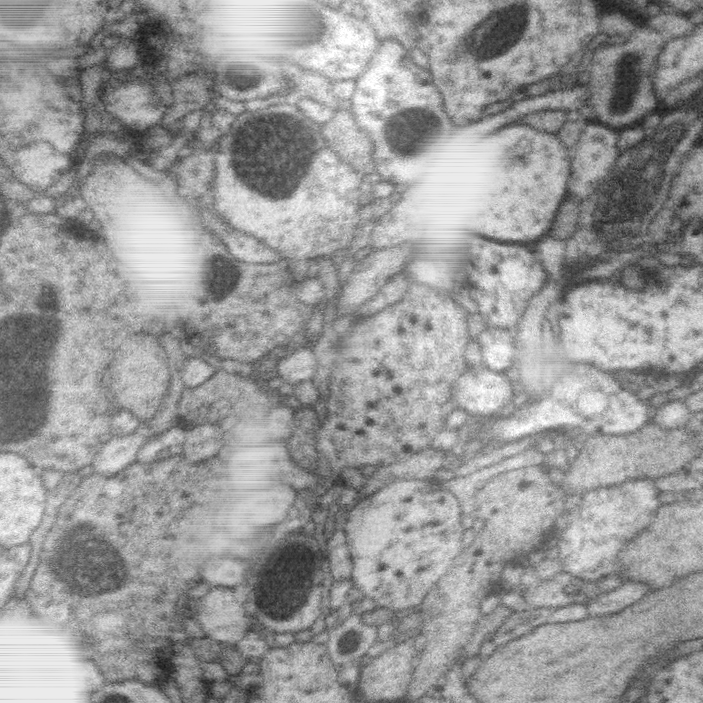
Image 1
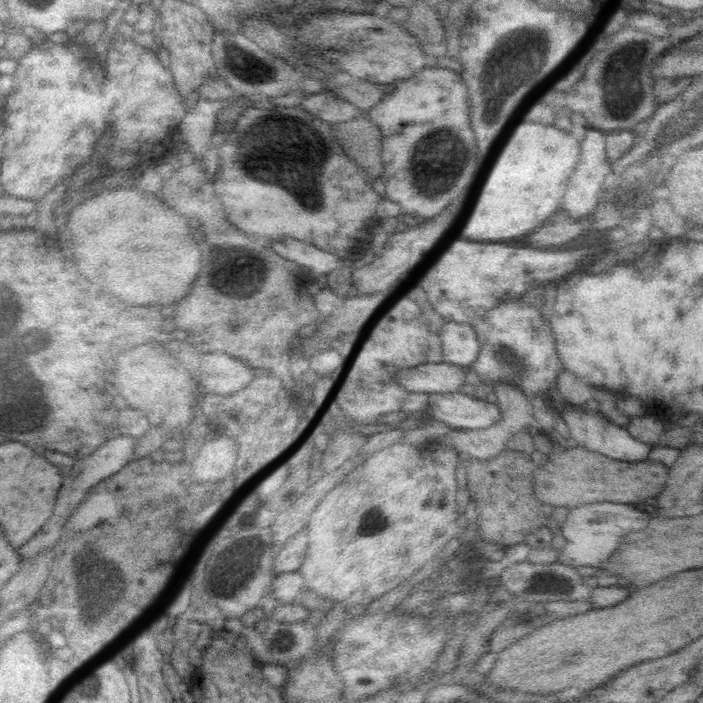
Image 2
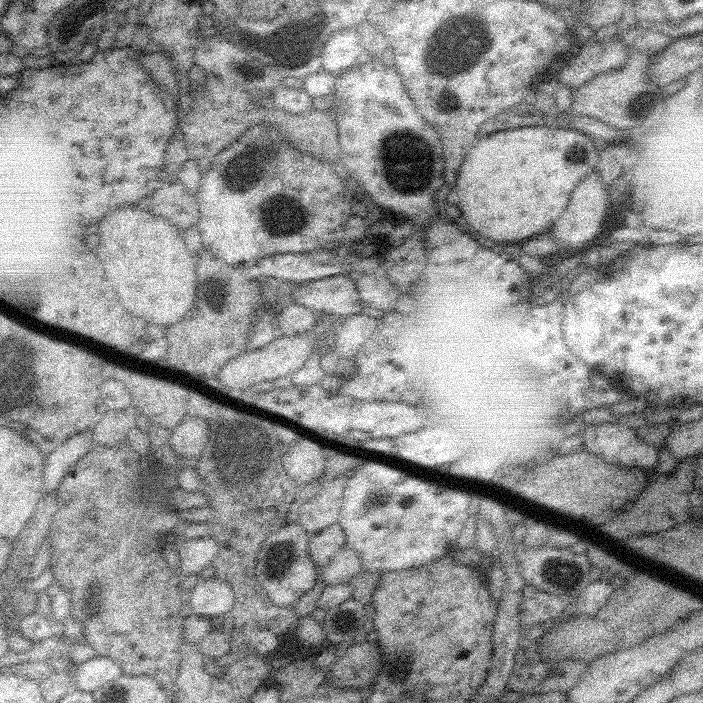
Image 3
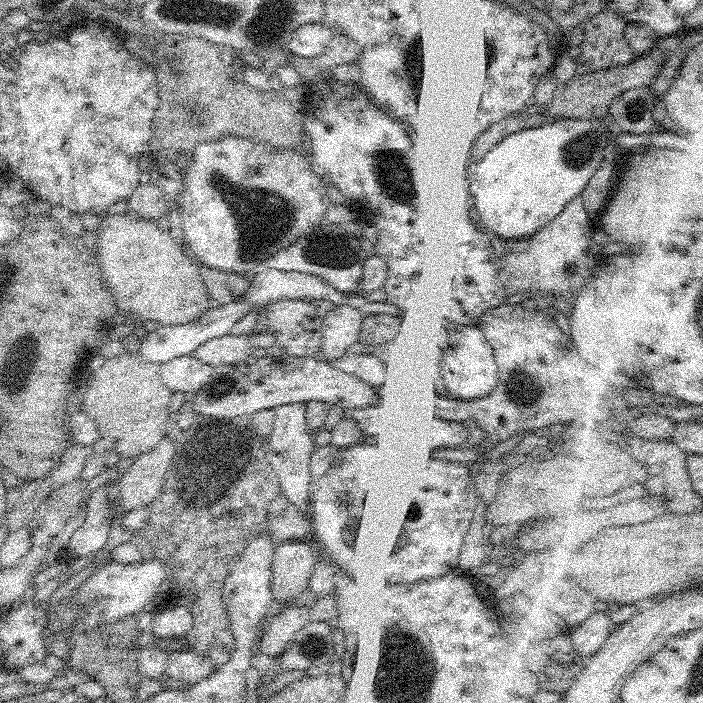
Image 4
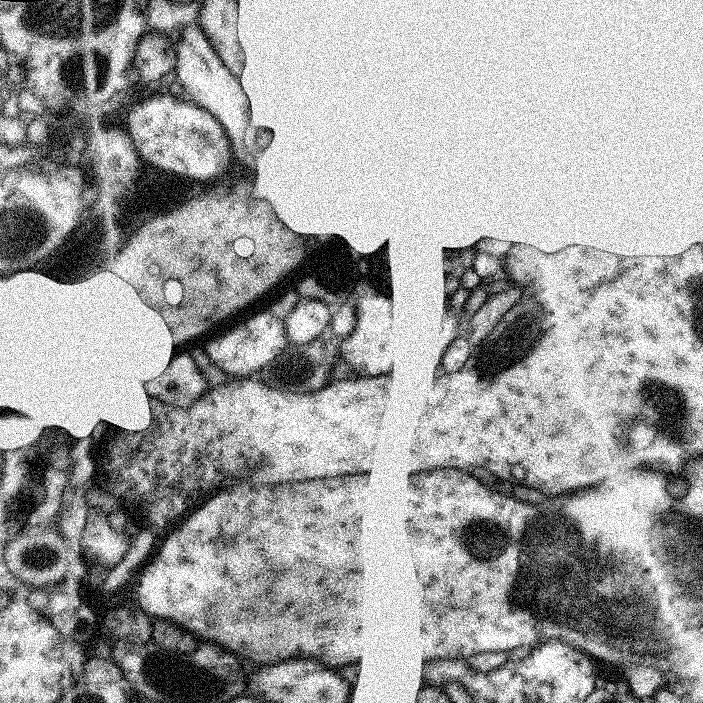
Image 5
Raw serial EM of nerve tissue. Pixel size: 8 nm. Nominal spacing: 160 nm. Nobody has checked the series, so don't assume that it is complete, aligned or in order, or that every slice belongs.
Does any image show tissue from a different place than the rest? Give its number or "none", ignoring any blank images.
5

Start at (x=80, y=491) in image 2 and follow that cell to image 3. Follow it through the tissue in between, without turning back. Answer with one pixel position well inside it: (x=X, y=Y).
(x=56, y=465)

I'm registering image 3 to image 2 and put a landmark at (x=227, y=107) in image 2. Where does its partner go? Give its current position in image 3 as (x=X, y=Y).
(x=218, y=115)

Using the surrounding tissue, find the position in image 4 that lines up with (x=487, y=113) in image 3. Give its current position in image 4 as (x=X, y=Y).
(x=501, y=118)

